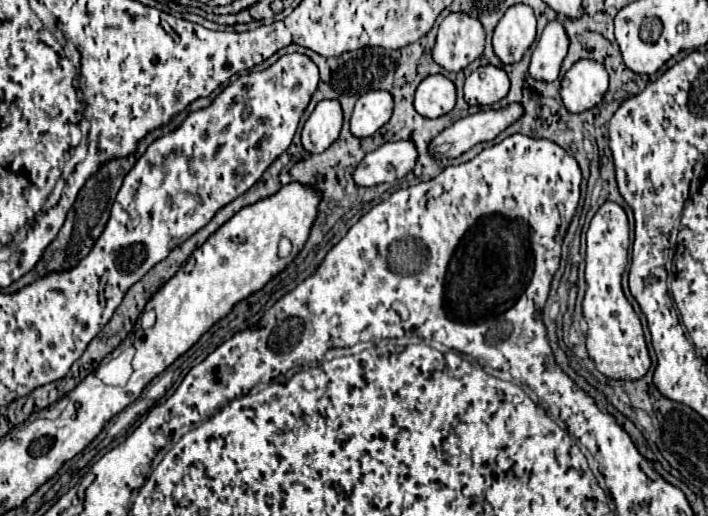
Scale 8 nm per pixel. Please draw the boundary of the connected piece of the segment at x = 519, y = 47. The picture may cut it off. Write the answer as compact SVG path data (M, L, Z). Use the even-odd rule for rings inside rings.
M516 4L510 6L494 28L492 46L494 54L502 64L520 62L524 52L536 38L536 16L530 6Z

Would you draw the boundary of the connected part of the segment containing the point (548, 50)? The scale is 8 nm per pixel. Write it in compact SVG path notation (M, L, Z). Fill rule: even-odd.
M560 20L548 22L530 60L530 76L534 80L556 80L562 60L568 52L568 36Z

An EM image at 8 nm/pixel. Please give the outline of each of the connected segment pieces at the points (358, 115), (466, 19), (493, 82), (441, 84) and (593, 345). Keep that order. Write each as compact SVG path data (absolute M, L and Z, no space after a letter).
M372 90L366 92L356 100L352 118L350 118L350 132L358 138L374 136L392 116L392 96L386 90Z
M448 14L436 36L432 58L448 72L460 72L484 50L484 28L480 20L466 14Z
M482 66L474 70L464 84L464 100L470 106L492 106L508 94L510 80L502 68Z
M442 74L428 76L420 82L414 98L414 108L424 118L438 118L448 114L456 104L456 88Z
M604 202L586 234L586 296L582 300L582 312L586 320L588 352L596 362L596 368L610 378L642 378L650 368L650 356L646 350L644 334L636 312L624 298L620 280L628 260L628 218L616 202Z

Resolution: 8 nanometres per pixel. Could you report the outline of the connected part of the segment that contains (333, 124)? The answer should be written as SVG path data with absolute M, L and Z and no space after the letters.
M322 100L302 128L302 146L310 154L324 152L340 134L342 108L336 100Z

